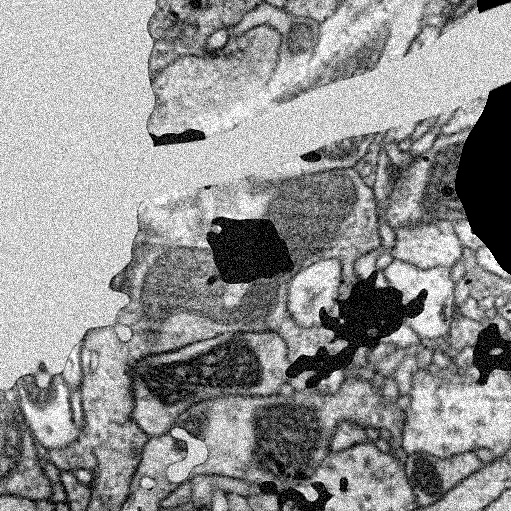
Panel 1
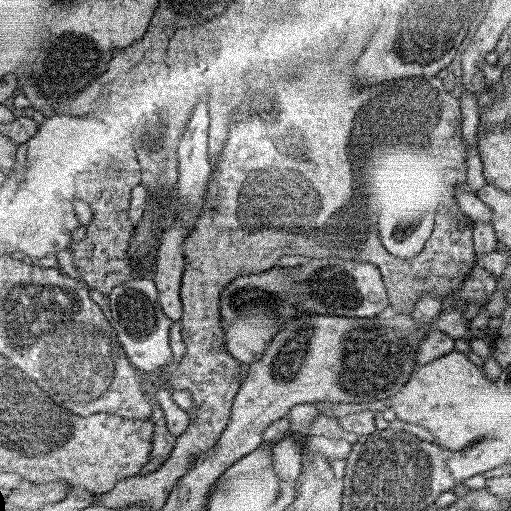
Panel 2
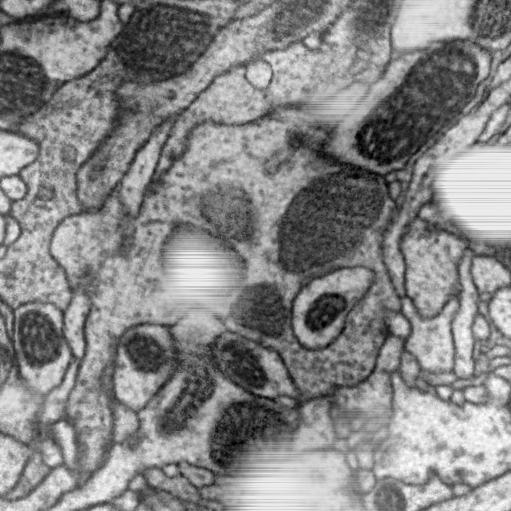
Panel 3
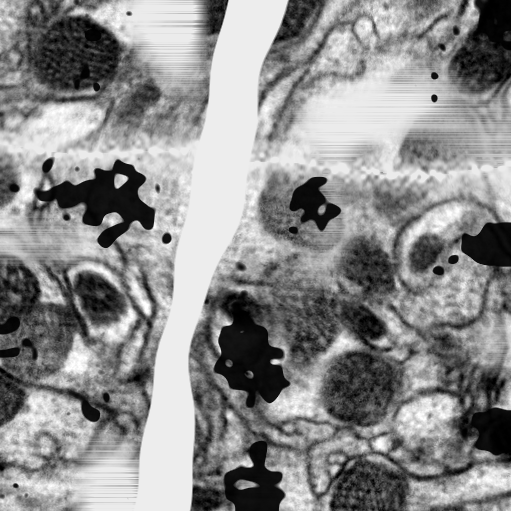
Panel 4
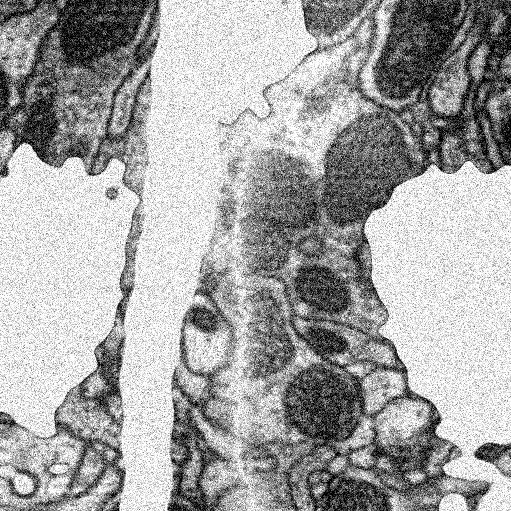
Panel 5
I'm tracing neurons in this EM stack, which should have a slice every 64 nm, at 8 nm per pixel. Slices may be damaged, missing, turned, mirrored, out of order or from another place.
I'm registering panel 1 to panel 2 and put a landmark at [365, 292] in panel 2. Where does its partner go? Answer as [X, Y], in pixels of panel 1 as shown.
[270, 370]

